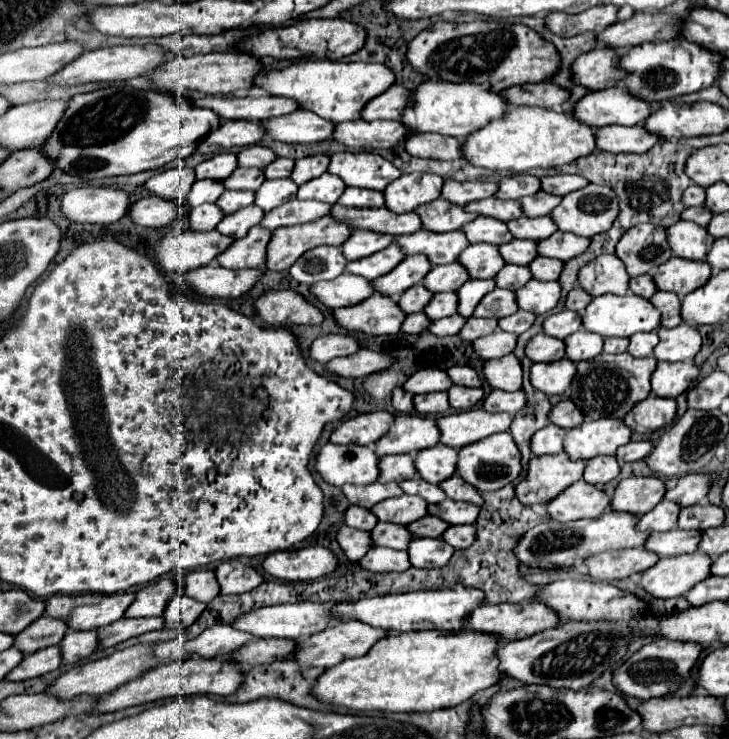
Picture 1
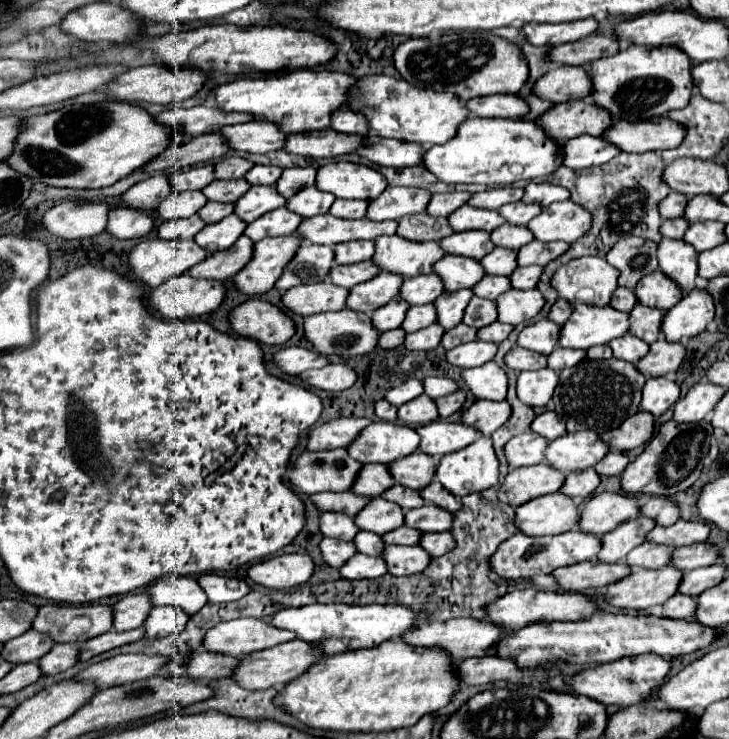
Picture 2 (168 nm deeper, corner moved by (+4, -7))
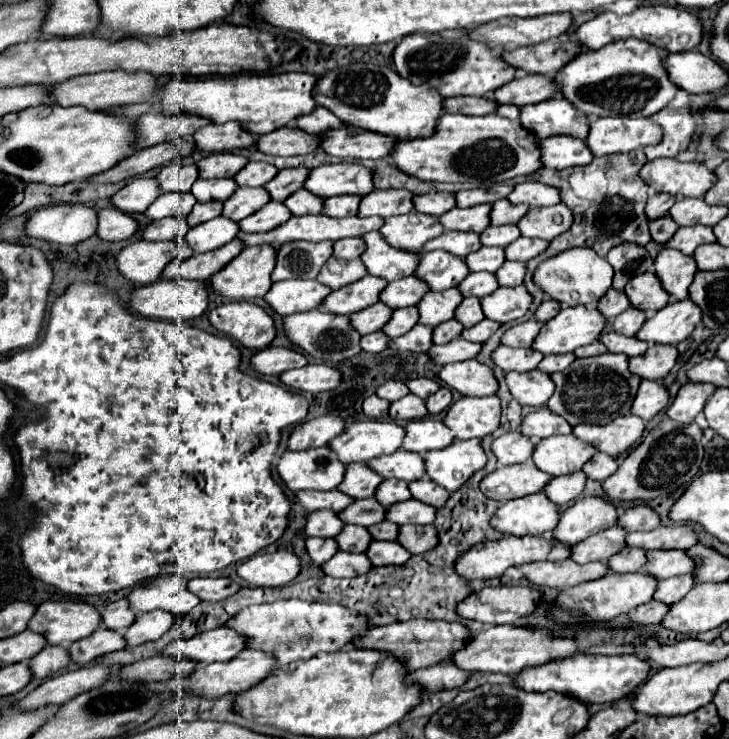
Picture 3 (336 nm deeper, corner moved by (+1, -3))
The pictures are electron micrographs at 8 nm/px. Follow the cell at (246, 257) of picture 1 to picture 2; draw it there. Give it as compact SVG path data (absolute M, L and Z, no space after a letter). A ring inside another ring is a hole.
M241 235L241 239L233 245L233 249L225 249L205 257L205 261L201 261L199 265L193 265L189 275L197 279L225 281L225 279L231 279L237 271L241 271L243 265L249 263L251 255L253 255L253 241Z

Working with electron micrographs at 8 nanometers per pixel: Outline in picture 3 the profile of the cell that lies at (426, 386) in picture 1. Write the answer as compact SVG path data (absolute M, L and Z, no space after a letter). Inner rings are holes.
M386 381L384 385L380 385L378 389L376 389L376 395L378 397L384 397L386 401L398 401L400 397L404 397L408 393L408 387L406 387L406 383L402 383L402 381Z

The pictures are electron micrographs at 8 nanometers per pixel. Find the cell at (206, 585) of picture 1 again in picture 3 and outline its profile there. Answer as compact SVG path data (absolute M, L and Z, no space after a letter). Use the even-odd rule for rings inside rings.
M164 575L142 583L128 595L128 601L136 613L166 609L178 617L200 603L200 599L188 591L188 579L182 575Z

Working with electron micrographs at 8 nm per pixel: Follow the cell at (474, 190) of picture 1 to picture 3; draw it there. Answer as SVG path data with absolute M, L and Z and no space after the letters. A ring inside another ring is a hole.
M428 193L428 195L416 195L414 201L414 209L418 213L428 213L434 217L440 217L442 213L450 211L452 207L456 207L456 195L454 193Z

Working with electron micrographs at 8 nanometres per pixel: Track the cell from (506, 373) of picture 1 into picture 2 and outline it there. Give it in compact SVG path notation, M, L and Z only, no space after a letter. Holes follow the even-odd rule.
M493 361L463 369L461 373L465 385L477 399L491 399L491 401L503 401L507 395L507 375L501 367L497 367Z

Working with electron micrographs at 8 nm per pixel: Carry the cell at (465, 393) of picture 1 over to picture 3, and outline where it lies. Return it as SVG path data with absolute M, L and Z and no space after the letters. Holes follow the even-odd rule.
M440 387L434 395L428 397L426 405L428 405L428 413L430 415L440 415L442 411L446 411L452 403L452 391L448 387Z

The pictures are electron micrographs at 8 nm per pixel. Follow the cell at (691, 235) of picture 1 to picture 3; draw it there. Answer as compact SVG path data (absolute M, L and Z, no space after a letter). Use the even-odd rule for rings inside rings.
M662 247L656 257L656 275L672 299L686 299L688 287L696 275L696 259L678 249Z

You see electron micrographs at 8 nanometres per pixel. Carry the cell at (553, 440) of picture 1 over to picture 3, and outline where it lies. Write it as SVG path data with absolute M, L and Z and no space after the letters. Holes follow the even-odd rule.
M512 431L498 437L492 443L492 451L502 465L516 465L516 463L526 463L532 459L534 443L526 435Z

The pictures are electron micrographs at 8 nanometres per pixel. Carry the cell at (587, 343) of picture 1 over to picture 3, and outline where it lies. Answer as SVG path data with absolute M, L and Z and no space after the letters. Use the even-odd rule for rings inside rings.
M564 353L564 355L546 355L546 357L540 361L538 369L546 371L546 373L562 371L562 369L566 369L574 359L576 359L574 353Z

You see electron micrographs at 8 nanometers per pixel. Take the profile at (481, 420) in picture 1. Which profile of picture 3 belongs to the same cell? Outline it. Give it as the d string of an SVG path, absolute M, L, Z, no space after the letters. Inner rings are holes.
M420 419L410 421L406 425L406 437L404 437L404 449L426 453L432 449L444 449L454 441L454 431L444 425L440 419Z

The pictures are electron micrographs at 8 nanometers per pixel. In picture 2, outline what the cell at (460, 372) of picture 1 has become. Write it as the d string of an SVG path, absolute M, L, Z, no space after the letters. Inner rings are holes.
M427 377L423 379L423 385L425 385L425 395L429 395L431 399L439 399L459 389L451 379L445 377Z

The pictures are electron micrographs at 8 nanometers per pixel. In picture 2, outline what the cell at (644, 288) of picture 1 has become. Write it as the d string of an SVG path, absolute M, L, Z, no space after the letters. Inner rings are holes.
M617 287L609 303L611 303L613 309L619 309L619 311L623 311L623 313L629 313L629 311L633 309L633 305L637 303L637 297L635 297L633 291L629 291L629 289L625 289L625 287Z

